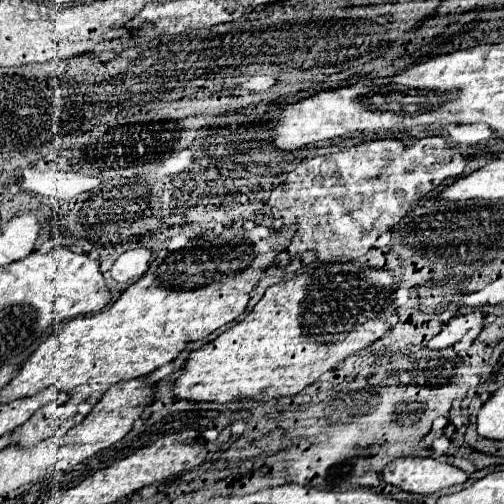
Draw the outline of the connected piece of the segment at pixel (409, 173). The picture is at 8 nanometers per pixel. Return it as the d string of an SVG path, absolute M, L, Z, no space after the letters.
M426 137L414 143L402 143L400 139L376 139L356 147L342 149L338 153L314 157L302 161L292 173L286 175L286 181L278 185L270 195L270 207L274 217L284 225L298 225L298 231L288 247L290 255L300 255L304 251L316 251L318 259L334 261L340 257L356 259L368 253L374 241L400 223L406 213L410 213L422 197L434 191L442 181L450 177L460 177L466 167L466 157L462 149L450 145L444 137Z

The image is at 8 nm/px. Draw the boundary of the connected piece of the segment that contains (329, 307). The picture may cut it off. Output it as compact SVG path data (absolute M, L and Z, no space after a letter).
M336 261L326 267L316 267L314 271L298 273L290 281L272 285L266 289L252 313L248 313L240 323L190 353L174 383L174 395L178 399L214 403L230 403L238 399L256 399L266 403L276 397L296 395L314 385L338 361L358 353L376 339L382 339L392 329L388 319L396 315L396 305L392 303L394 285L392 271L352 261Z

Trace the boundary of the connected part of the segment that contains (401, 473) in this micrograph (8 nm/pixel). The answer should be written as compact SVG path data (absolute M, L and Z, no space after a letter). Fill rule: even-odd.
M402 457L384 467L382 479L402 491L428 495L444 487L462 485L468 475L454 465L430 457Z

